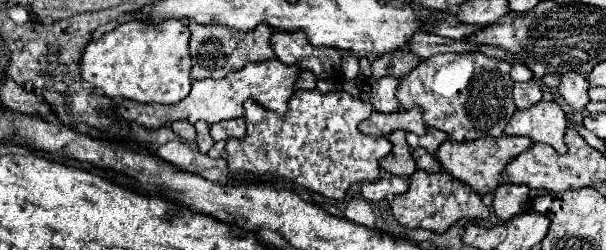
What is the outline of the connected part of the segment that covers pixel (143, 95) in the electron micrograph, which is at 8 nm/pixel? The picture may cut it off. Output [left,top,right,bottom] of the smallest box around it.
[81,20,191,104]

